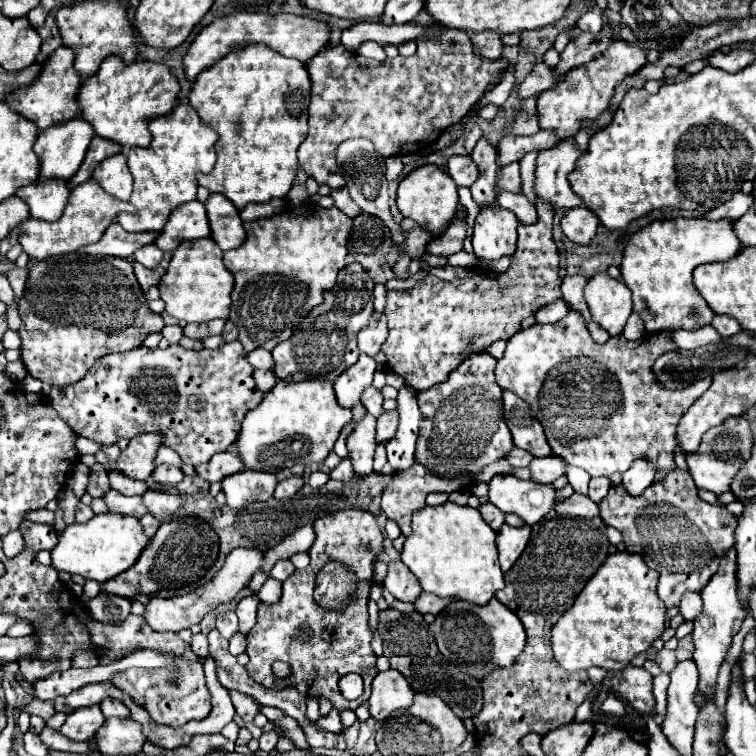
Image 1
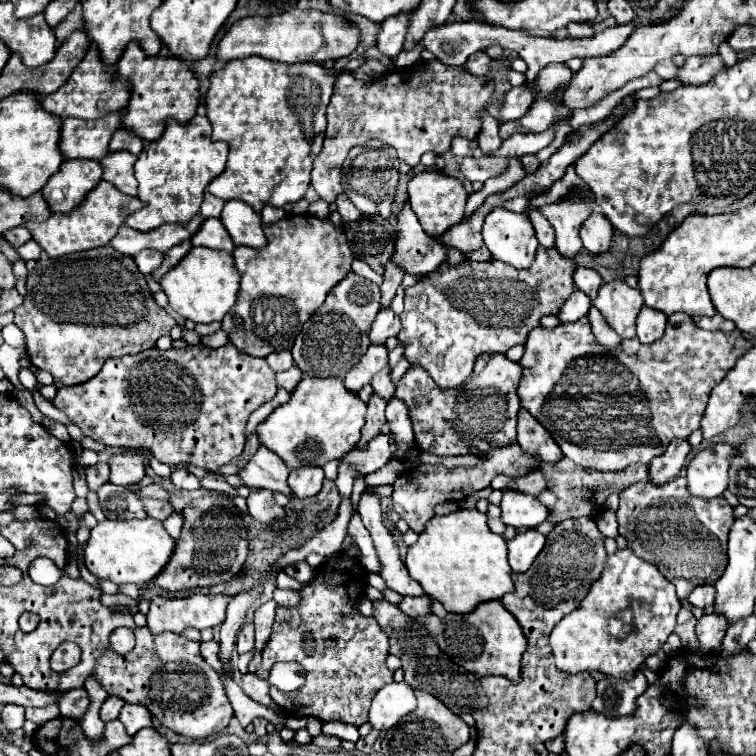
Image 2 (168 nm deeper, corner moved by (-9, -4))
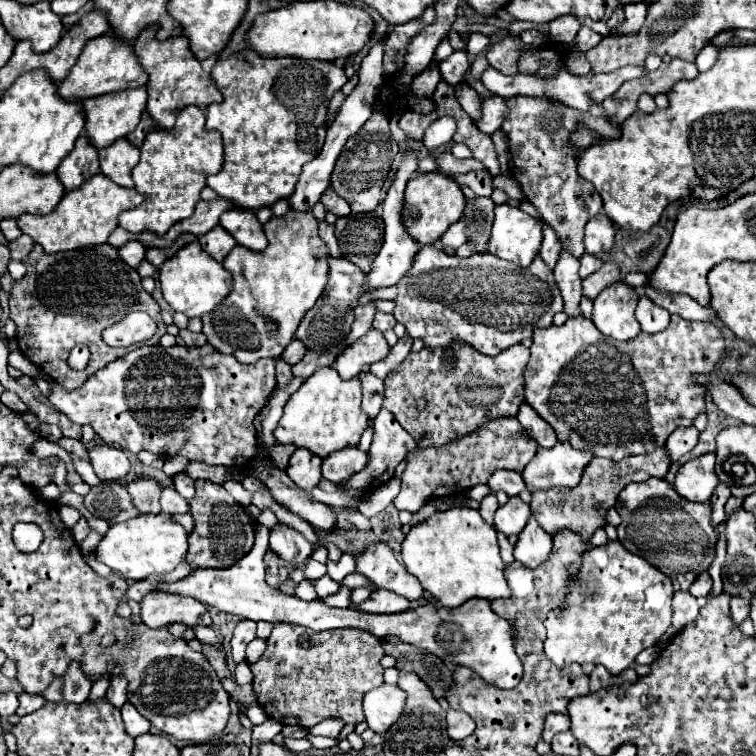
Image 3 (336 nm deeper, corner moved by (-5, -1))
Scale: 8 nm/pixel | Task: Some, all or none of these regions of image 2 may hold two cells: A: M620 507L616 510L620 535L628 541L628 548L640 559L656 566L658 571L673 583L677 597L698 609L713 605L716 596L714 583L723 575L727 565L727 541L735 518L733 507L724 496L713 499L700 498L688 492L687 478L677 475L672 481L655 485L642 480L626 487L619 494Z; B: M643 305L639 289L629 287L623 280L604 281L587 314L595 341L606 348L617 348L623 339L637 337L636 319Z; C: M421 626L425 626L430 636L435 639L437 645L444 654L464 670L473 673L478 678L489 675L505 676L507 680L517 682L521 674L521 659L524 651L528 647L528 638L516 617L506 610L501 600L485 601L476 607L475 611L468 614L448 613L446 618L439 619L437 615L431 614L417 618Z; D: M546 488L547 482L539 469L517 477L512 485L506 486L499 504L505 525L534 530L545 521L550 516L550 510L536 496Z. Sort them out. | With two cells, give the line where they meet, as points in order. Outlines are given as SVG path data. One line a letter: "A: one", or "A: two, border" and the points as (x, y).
A: two, border (712, 584), (702, 583), (697, 585), (690, 592), (687, 599)
B: two, border (593, 303), (593, 306), (622, 339)
C: one
D: two, border (505, 490), (512, 488), (535, 496)

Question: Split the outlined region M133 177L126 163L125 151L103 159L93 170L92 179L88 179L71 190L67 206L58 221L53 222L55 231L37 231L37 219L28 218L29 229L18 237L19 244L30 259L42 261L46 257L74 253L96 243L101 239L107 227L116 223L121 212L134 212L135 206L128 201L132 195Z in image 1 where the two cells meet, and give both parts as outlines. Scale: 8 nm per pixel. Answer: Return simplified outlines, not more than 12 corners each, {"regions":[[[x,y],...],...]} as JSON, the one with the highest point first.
{"regions":[[[125,151],[103,159],[92,179],[113,197],[128,201],[134,181]],[[88,179],[71,190],[55,231],[37,219],[18,242],[30,259],[78,252],[121,212],[136,211]]]}

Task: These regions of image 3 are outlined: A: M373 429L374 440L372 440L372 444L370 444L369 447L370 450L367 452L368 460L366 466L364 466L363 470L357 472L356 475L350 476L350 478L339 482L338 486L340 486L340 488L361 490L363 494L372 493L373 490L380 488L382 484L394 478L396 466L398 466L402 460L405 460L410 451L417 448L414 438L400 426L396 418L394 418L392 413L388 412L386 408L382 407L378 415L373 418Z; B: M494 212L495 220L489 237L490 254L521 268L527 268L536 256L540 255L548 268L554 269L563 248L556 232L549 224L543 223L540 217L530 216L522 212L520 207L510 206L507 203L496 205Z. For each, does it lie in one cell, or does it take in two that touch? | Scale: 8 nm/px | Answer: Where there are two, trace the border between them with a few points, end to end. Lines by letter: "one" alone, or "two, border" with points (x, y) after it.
A: one
B: two, border (543, 223), (543, 237), (540, 241), (539, 254)

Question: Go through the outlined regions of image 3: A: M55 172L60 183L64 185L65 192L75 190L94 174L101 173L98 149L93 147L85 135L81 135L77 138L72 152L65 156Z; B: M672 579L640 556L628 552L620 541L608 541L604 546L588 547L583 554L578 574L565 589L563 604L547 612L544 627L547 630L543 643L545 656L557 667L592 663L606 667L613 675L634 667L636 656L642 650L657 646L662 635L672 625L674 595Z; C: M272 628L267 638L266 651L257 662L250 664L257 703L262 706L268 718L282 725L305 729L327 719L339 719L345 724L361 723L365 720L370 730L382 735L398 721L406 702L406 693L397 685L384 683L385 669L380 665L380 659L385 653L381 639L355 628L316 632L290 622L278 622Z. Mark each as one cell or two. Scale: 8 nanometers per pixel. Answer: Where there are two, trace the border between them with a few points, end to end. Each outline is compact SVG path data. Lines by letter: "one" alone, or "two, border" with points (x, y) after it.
A: one
B: one
C: two, border (383, 683), (370, 689), (363, 696), (362, 710), (365, 719)

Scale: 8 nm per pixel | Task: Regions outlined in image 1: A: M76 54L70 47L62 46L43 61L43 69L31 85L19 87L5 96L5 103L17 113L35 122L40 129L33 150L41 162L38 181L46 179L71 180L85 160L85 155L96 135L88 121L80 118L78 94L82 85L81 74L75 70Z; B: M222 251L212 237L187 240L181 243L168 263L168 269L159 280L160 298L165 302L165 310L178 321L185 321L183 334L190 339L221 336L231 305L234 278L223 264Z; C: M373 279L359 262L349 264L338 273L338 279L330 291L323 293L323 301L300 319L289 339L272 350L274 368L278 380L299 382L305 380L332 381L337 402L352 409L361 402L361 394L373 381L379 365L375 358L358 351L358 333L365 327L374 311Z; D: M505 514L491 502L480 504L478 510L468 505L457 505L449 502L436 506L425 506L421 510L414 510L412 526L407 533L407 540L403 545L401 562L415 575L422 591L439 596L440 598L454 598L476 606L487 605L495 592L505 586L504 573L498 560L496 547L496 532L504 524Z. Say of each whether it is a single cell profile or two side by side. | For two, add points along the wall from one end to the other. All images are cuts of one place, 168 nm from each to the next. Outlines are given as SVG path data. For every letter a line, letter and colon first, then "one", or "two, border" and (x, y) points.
A: two, border (79, 118), (71, 118), (65, 122), (47, 126), (40, 130)
B: two, border (225, 320), (213, 318), (211, 320), (186, 324)
C: two, border (360, 353), (355, 361), (334, 379), (334, 382)
D: two, border (478, 510), (480, 516), (495, 532)

